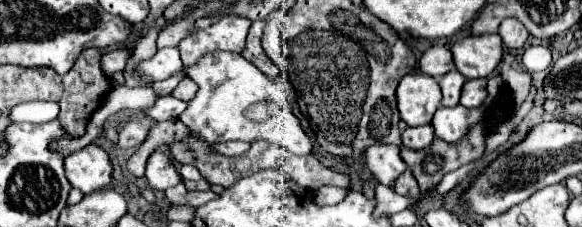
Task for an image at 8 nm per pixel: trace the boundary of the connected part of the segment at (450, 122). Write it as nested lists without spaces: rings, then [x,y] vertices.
[[[458,104],[454,108],[438,108],[432,118],[432,126],[434,126],[436,138],[444,142],[458,142],[468,134],[468,130],[474,124],[484,122],[484,118],[486,118],[486,108],[470,110]]]

